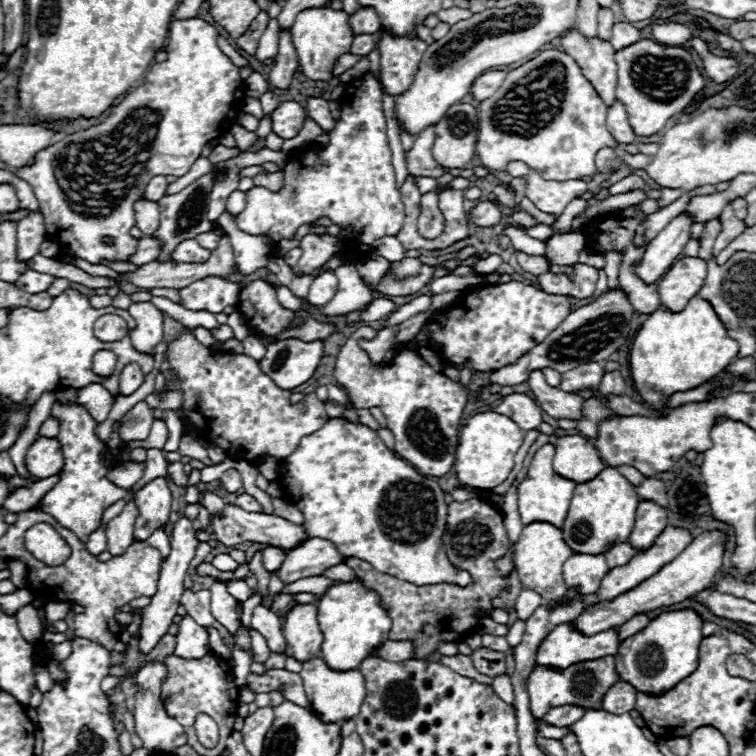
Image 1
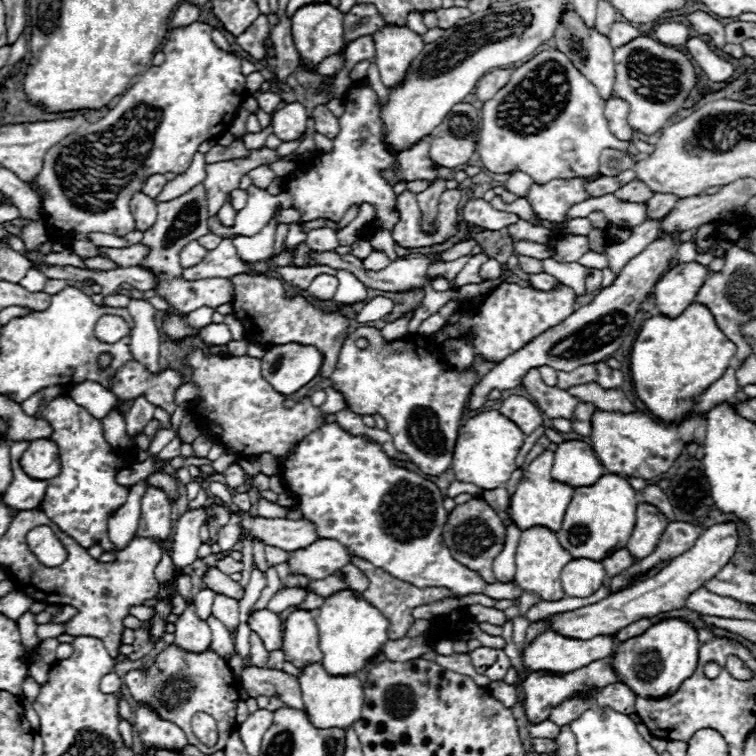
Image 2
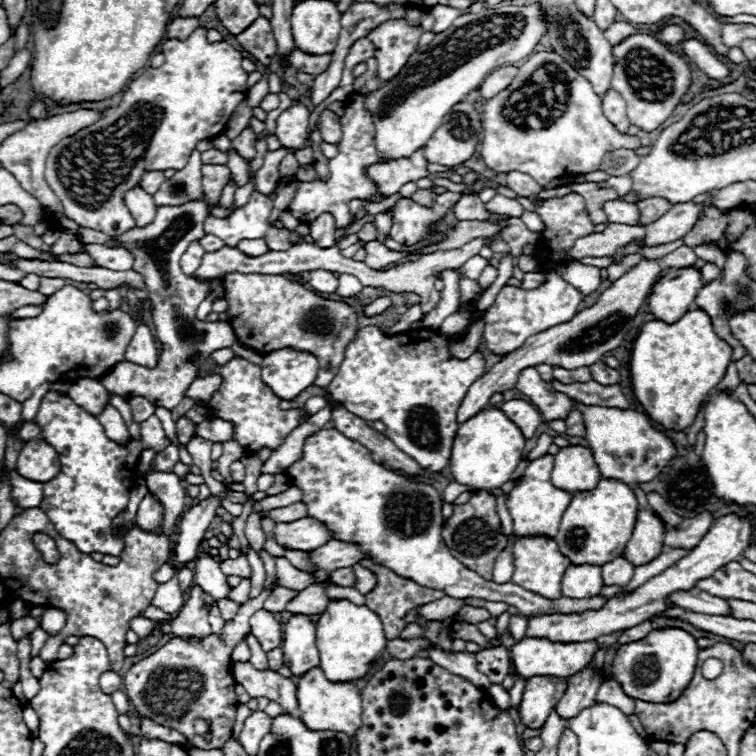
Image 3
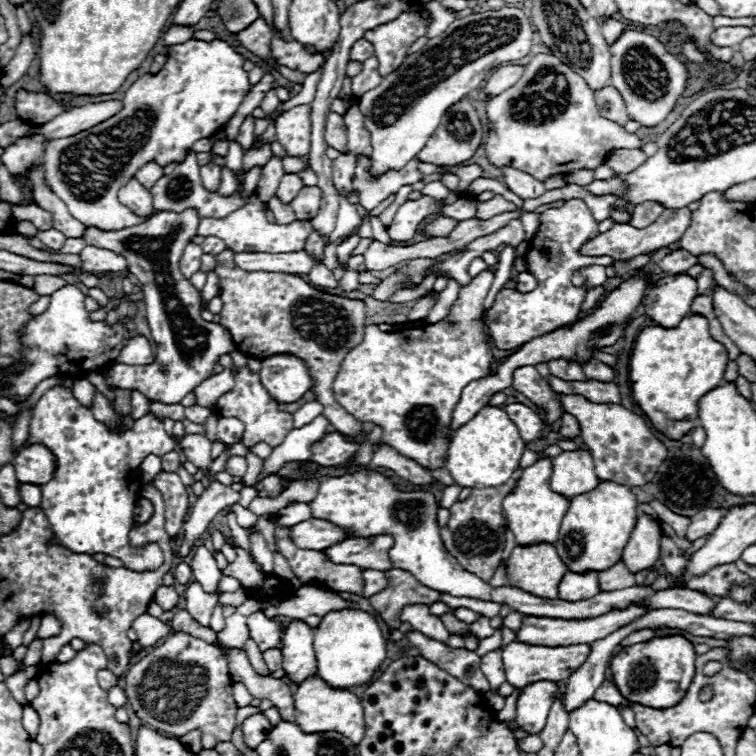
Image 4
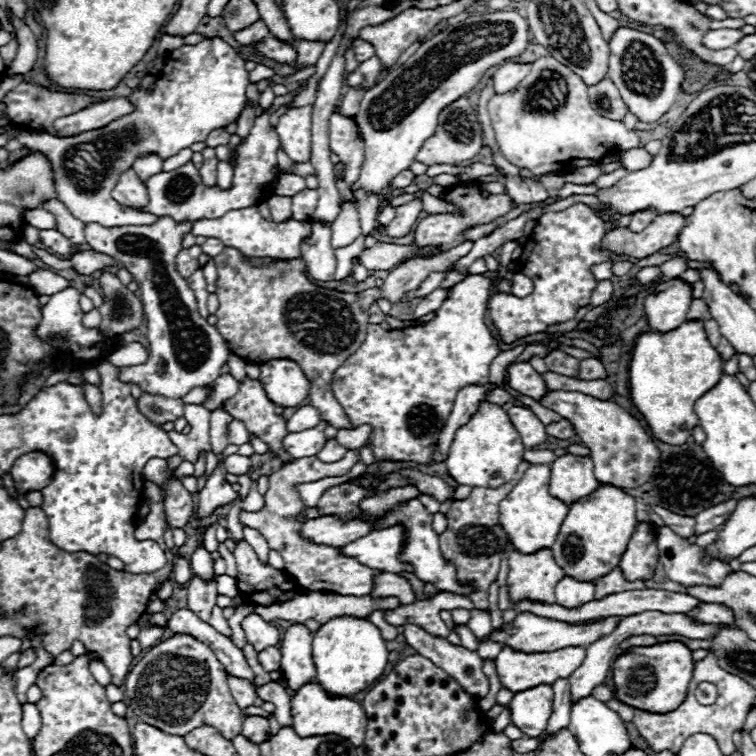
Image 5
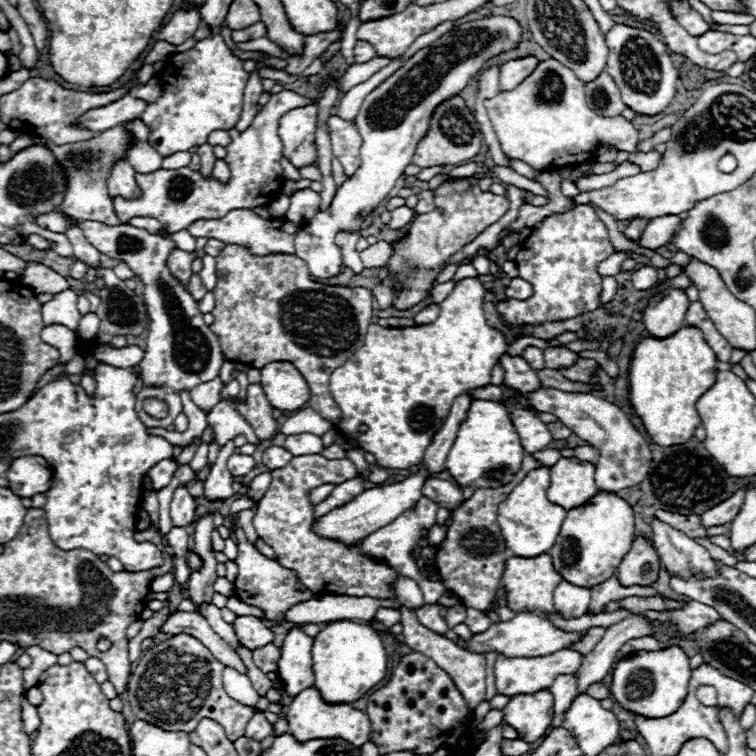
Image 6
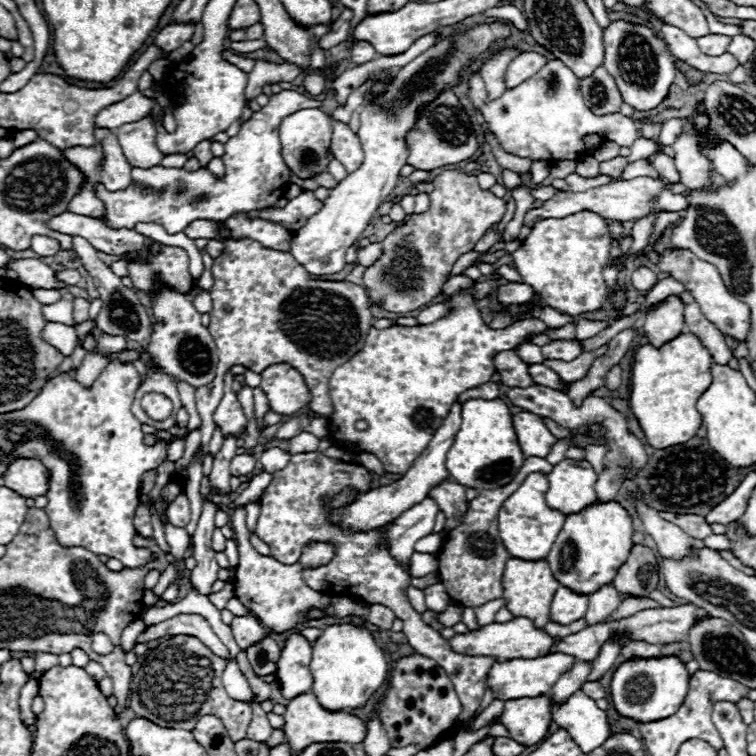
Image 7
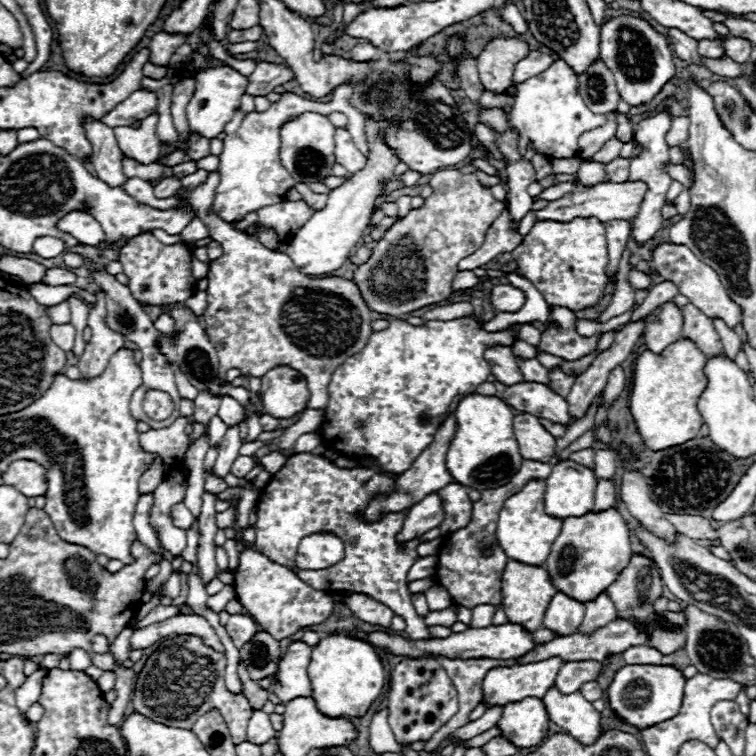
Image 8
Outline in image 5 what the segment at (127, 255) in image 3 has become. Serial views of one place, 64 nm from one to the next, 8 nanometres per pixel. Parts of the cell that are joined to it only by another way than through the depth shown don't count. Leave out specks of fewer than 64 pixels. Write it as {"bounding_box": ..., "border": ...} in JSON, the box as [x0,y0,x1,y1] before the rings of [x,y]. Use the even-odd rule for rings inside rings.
{"bounding_box":[72,250,118,274],"border":[[[84,250],[72,256],[72,264],[80,274],[94,274],[100,272],[108,266],[114,266],[118,260],[114,260],[112,256],[104,254],[104,252],[96,252],[96,250]]]}

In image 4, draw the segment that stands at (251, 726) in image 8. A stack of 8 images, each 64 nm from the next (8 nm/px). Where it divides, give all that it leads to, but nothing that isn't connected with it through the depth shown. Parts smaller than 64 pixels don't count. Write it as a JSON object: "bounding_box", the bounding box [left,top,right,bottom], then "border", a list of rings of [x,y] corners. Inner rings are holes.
{"bounding_box":[242,712,272,750],"border":[[[260,712],[260,714],[254,714],[250,718],[244,720],[242,724],[242,734],[244,734],[244,744],[250,748],[250,750],[256,750],[256,746],[268,738],[272,730],[272,724],[270,720]]]}

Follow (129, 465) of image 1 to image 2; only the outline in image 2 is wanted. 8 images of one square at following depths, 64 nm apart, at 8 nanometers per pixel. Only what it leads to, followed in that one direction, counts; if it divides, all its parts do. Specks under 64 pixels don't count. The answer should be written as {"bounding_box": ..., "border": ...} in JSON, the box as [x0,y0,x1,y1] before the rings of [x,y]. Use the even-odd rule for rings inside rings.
{"bounding_box":[116,458,154,488],"border":[[[148,458],[148,460],[144,460],[144,462],[132,462],[132,466],[120,470],[120,472],[116,474],[116,482],[120,482],[122,486],[128,486],[128,488],[130,488],[130,486],[134,486],[136,482],[144,480],[146,476],[150,476],[152,470],[154,470],[152,458]]]}

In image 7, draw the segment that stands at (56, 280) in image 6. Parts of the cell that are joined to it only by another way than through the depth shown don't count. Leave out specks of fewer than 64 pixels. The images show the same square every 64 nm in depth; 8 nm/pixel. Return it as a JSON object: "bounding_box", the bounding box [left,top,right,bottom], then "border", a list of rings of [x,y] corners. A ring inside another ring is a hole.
{"bounding_box":[10,260,68,290],"border":[[[12,260],[10,270],[18,272],[18,280],[30,288],[44,288],[44,290],[62,290],[68,288],[64,282],[56,280],[56,272],[42,264],[40,260]]]}

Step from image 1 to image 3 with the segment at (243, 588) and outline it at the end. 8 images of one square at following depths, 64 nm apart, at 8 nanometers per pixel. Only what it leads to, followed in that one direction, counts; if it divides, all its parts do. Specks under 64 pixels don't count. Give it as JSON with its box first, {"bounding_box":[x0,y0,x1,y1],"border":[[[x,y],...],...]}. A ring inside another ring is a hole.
{"bounding_box":[194,550,230,598],"border":[[[200,550],[200,558],[196,560],[196,574],[194,574],[194,582],[200,584],[200,588],[204,592],[208,592],[210,596],[218,598],[226,598],[230,594],[230,586],[226,580],[226,574],[222,574],[220,564],[216,560],[212,560],[212,556],[204,554]]]}

